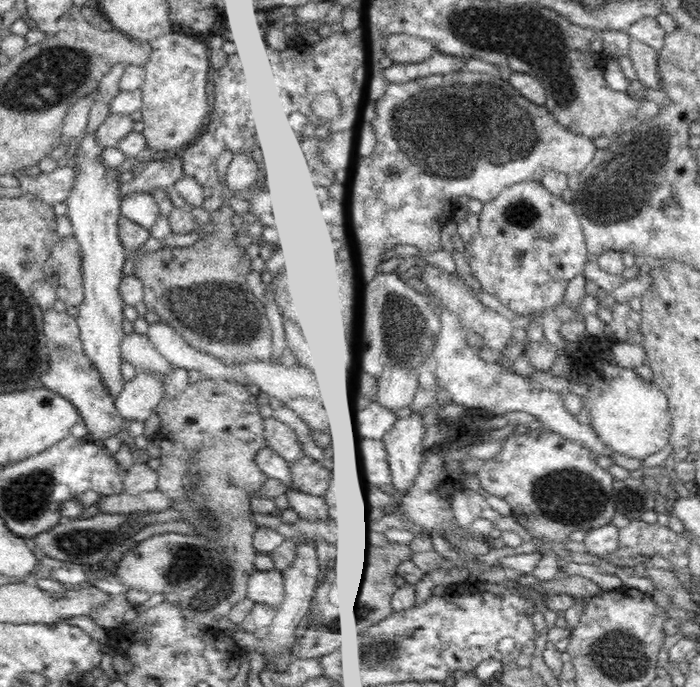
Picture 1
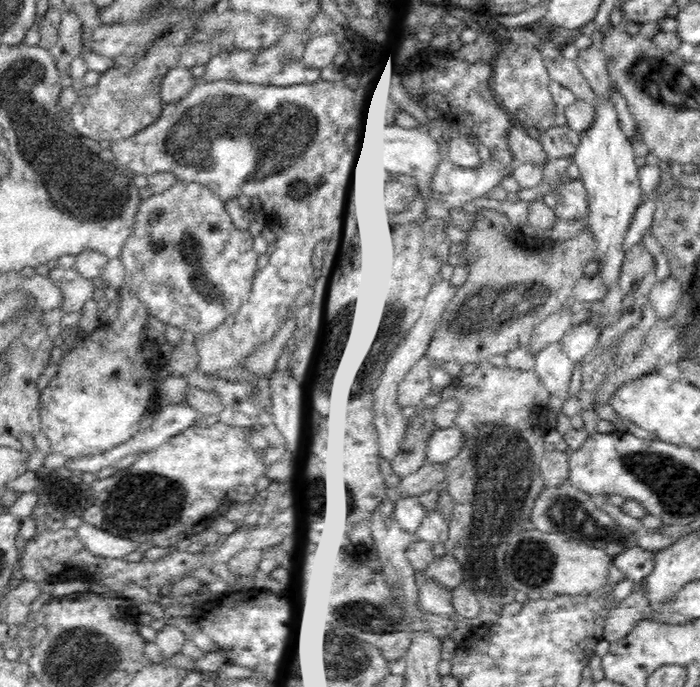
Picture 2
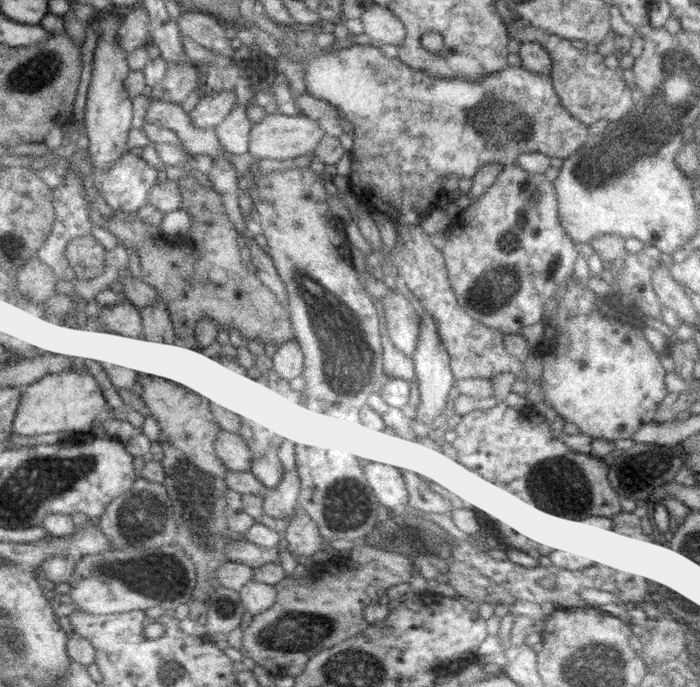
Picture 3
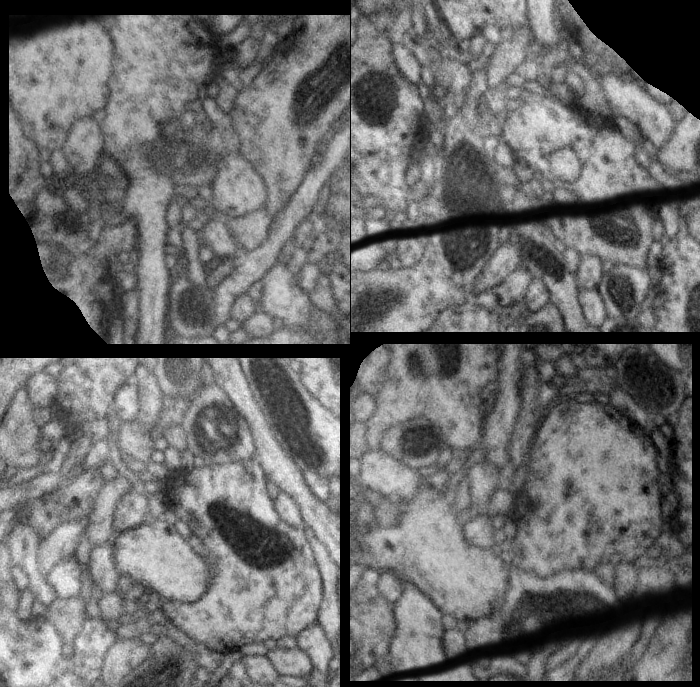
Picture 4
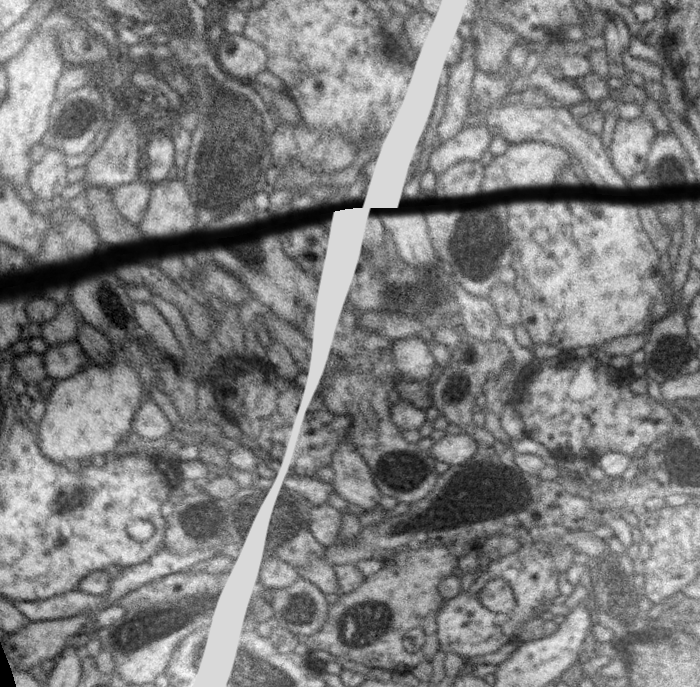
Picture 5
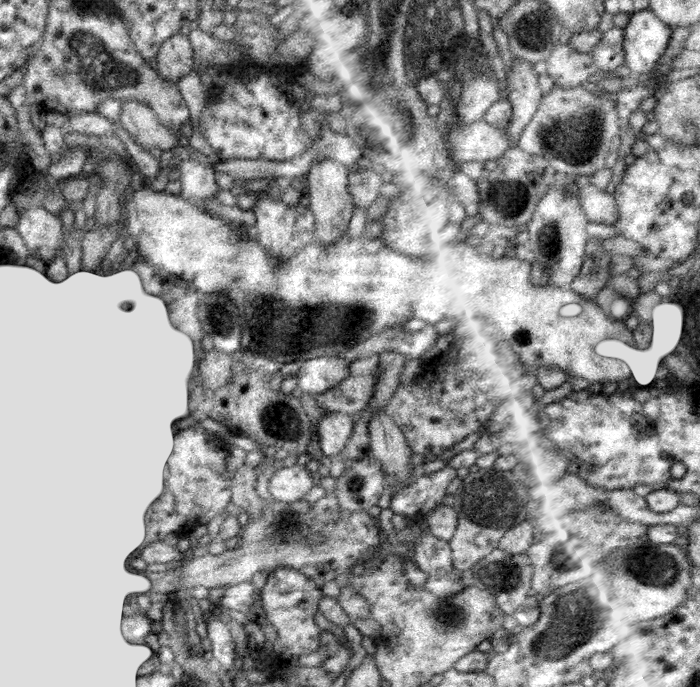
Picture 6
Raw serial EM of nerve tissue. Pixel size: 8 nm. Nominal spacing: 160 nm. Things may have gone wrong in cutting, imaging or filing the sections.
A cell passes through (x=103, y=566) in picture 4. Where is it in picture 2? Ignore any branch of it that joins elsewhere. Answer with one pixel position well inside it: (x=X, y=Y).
(x=580, y=341)

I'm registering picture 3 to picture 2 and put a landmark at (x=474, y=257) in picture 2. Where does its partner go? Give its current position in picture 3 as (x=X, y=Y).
(x=244, y=239)

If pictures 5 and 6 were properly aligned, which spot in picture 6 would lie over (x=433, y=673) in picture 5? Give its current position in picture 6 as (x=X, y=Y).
(x=387, y=686)

